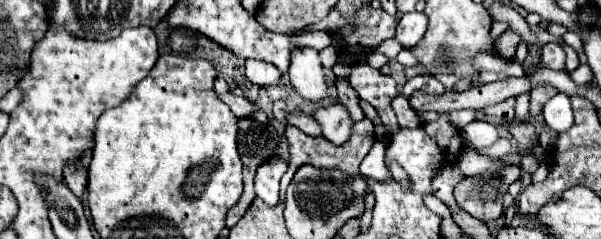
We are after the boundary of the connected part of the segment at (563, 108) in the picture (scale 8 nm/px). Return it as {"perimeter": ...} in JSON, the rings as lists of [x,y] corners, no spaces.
{"perimeter":[[[557,93],[553,99],[549,99],[543,107],[543,117],[553,131],[559,131],[559,133],[567,131],[573,125],[573,111],[571,111],[569,97]]]}

